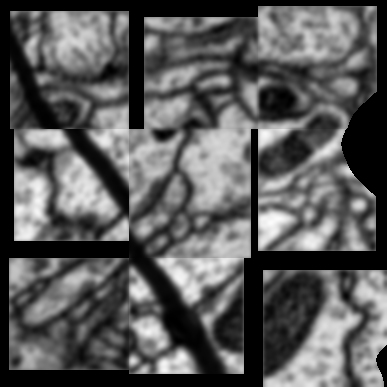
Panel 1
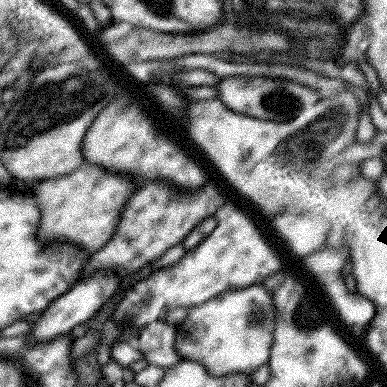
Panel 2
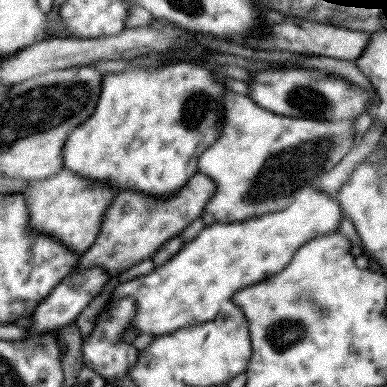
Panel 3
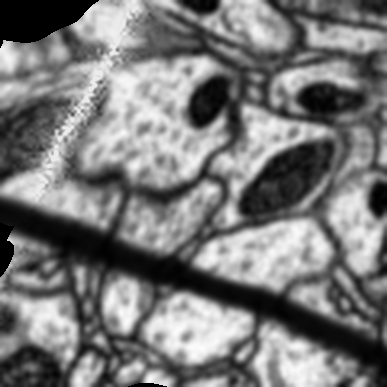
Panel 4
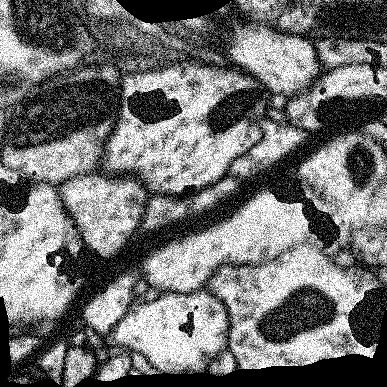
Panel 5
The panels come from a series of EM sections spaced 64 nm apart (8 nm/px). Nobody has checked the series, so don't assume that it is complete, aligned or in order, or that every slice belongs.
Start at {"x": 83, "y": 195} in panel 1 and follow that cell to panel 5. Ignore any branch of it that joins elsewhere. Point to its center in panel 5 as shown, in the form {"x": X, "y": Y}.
{"x": 108, "y": 209}

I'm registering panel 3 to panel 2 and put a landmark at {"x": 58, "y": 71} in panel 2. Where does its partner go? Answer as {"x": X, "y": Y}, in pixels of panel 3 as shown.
{"x": 33, "y": 83}

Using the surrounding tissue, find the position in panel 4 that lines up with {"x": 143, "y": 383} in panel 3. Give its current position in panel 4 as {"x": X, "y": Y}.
{"x": 160, "y": 346}

